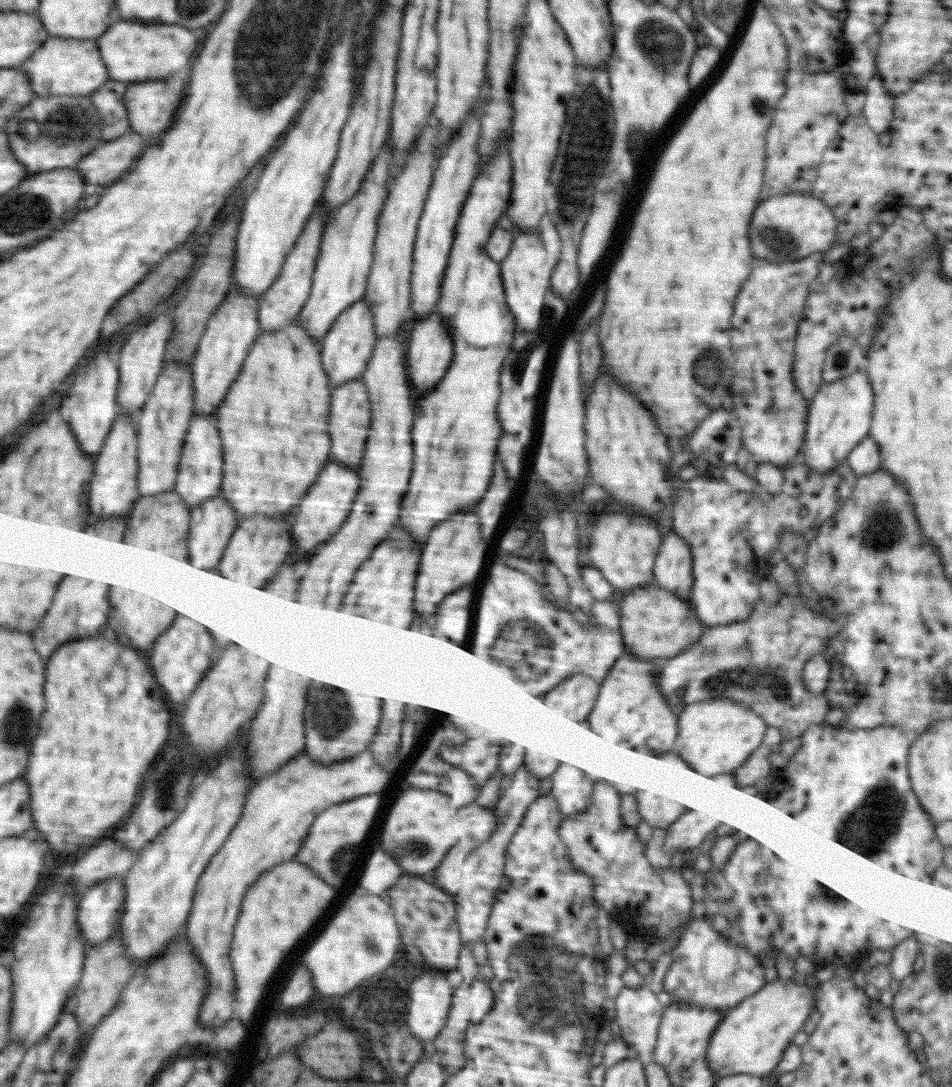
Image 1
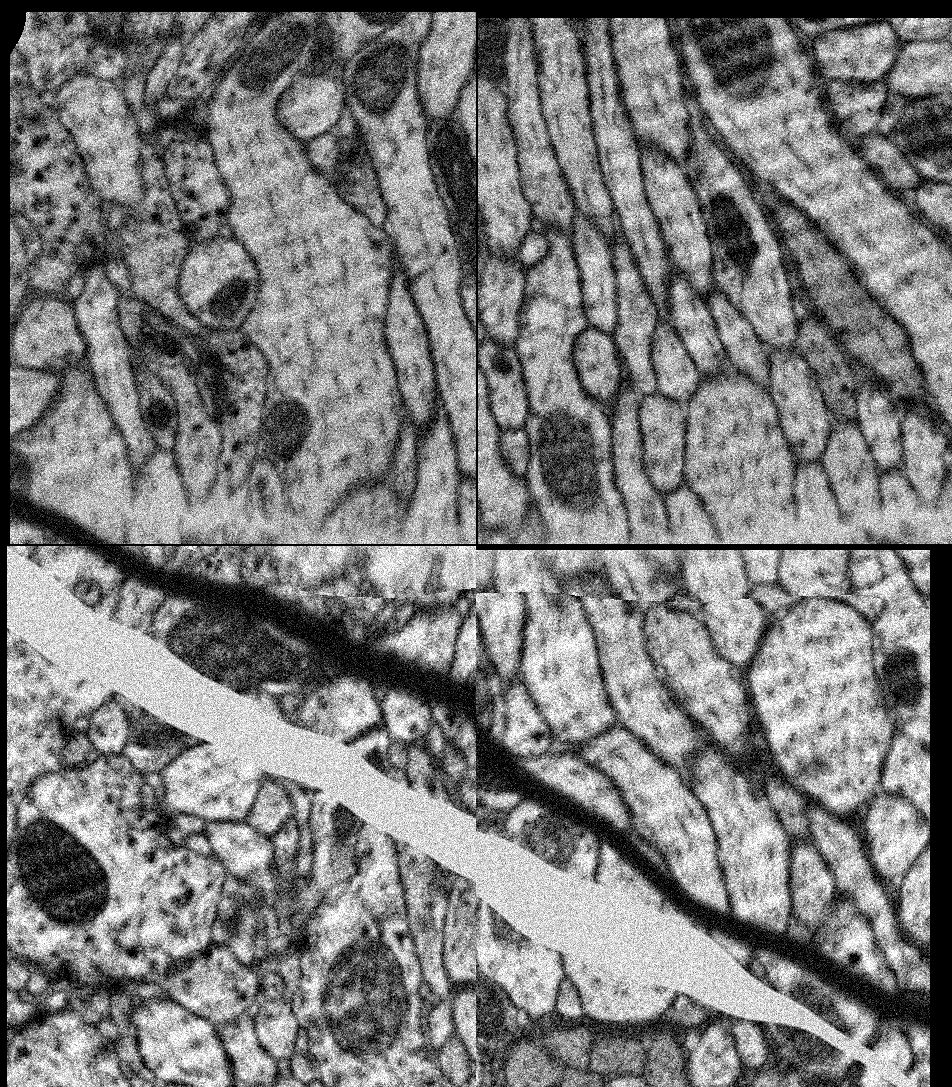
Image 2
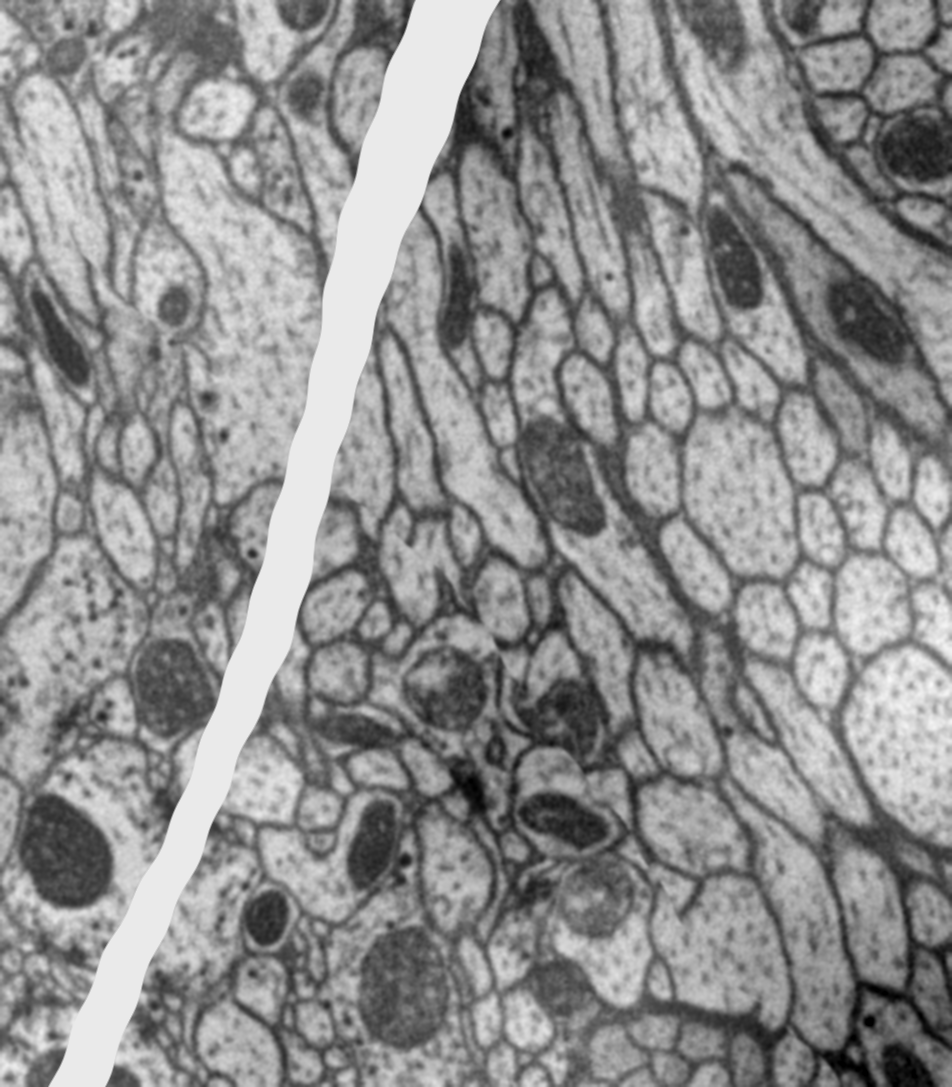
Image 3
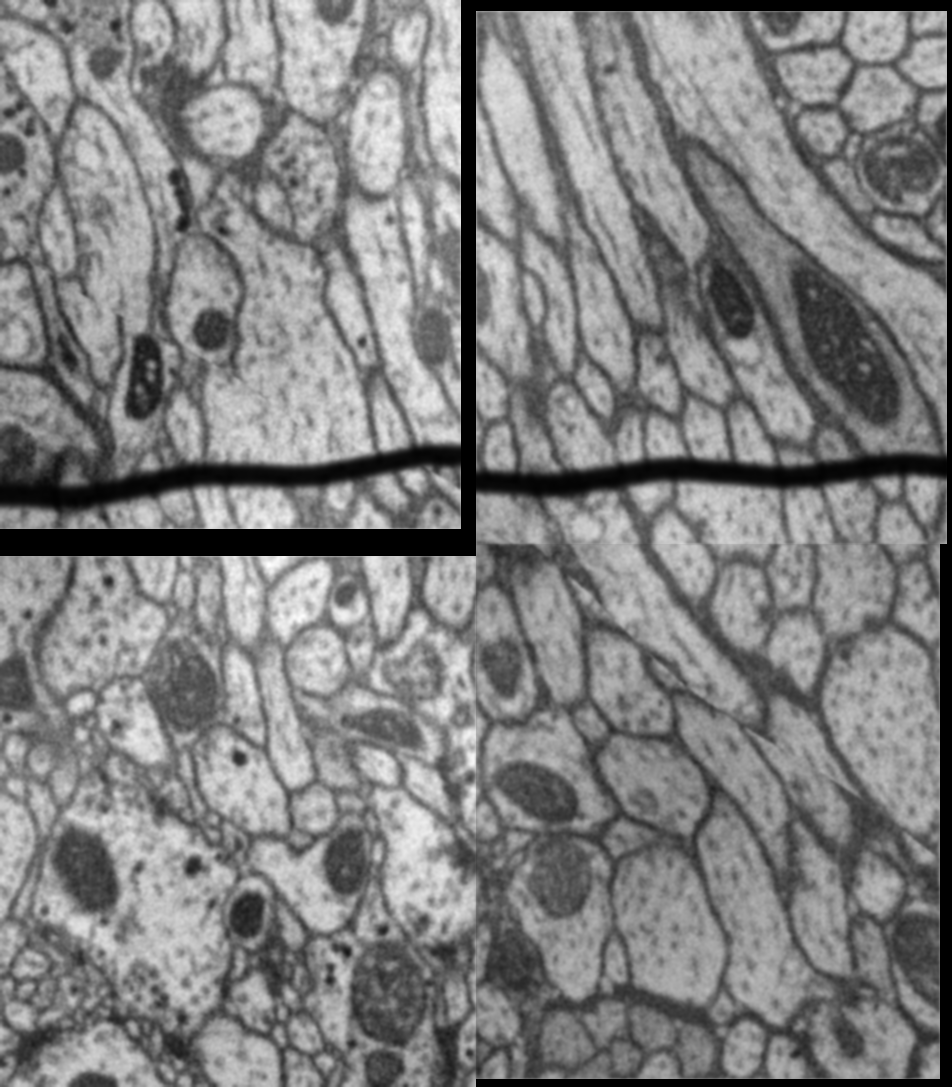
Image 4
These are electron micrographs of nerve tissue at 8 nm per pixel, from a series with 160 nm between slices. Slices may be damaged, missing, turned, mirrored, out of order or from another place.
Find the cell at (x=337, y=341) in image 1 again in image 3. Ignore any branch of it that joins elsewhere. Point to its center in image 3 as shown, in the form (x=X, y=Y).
(x=670, y=404)

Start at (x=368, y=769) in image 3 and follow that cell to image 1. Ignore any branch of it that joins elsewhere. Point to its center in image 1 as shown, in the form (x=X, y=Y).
(x=631, y=717)

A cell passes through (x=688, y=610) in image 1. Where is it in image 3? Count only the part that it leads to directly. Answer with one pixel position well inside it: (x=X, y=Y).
(x=338, y=673)

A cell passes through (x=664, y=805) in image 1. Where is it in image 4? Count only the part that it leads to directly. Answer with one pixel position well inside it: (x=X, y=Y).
(x=314, y=811)

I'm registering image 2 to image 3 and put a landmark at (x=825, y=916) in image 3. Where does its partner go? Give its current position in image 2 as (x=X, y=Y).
(x=724, y=901)

